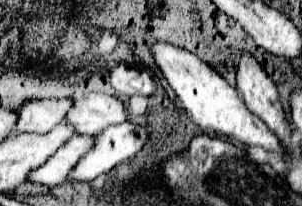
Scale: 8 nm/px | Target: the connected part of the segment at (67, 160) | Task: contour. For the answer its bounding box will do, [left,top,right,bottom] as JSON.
[27,136,93,186]

